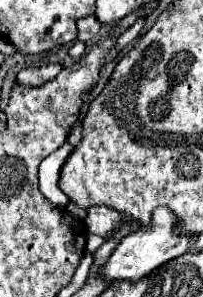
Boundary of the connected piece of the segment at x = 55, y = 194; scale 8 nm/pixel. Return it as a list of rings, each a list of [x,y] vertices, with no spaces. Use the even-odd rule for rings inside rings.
[[[65,143],[65,145],[61,145],[61,149],[51,153],[49,157],[45,157],[39,165],[39,191],[57,209],[65,209],[69,203],[65,193],[61,193],[61,189],[57,187],[57,181],[59,181],[59,169],[65,163],[65,157],[69,157],[71,149],[73,149],[73,145]]]

